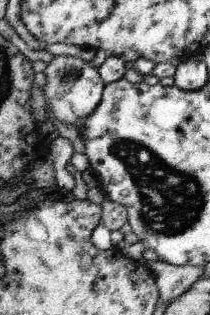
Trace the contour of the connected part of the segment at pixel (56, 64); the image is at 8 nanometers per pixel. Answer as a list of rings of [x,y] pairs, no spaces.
[[[58,55],[46,63],[42,72],[45,75],[43,93],[46,107],[53,113],[53,117],[57,121],[73,125],[79,130],[85,117],[97,107],[97,103],[101,99],[105,83],[102,81],[97,68],[77,56]]]

